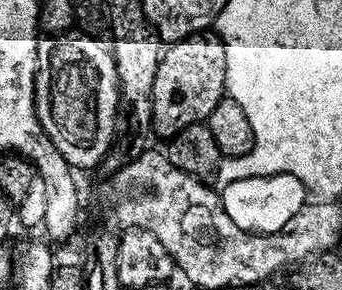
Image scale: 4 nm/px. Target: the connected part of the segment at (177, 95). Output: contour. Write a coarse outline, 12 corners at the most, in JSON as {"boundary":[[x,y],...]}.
{"boundary":[[216,31],[174,40],[153,87],[153,132],[172,138],[226,99]]}

